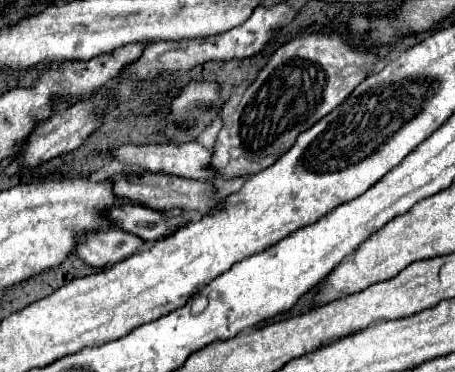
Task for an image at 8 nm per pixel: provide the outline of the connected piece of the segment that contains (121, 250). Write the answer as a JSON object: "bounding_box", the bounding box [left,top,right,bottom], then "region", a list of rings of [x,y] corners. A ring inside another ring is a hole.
{"bounding_box":[76,228,144,268],"region":[[[110,228],[84,236],[76,246],[76,254],[94,268],[106,268],[132,256],[142,244],[144,240],[138,240],[138,236]]]}

